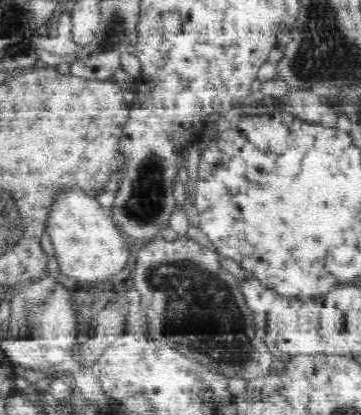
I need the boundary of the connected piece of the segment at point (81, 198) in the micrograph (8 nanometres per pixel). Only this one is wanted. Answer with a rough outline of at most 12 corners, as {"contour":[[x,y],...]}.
{"contour":[[80,189],[47,229],[61,273],[125,279],[135,249],[109,209]]}

